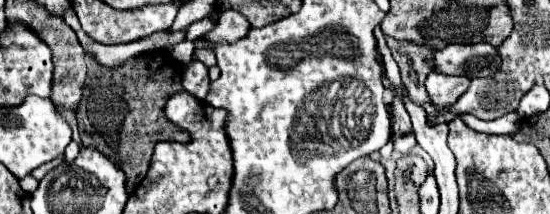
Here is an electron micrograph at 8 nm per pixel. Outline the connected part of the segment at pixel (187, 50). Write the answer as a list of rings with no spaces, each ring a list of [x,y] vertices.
[[[183,41],[173,46],[172,57],[182,64],[188,64],[193,57],[194,43],[193,41]]]

